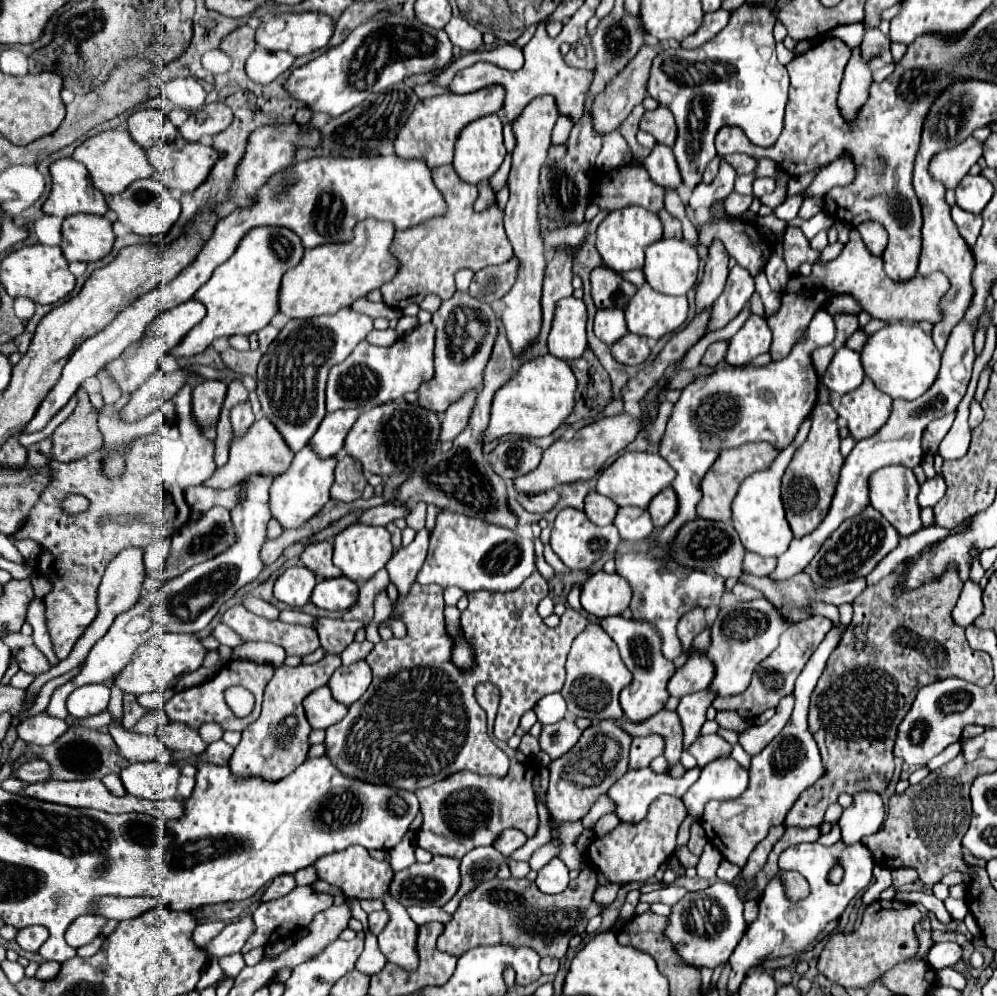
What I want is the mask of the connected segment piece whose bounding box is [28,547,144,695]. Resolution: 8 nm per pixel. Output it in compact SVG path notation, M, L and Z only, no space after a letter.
M128 547L128 549L124 549L124 551L122 551L114 561L110 561L110 565L108 565L108 567L106 567L106 571L104 571L102 583L100 583L100 587L98 587L98 609L100 609L100 611L98 611L96 621L94 621L94 623L88 627L88 631L78 639L78 643L74 645L74 649L72 649L70 657L68 657L68 659L64 659L64 661L60 661L56 667L51 667L48 673L38 675L36 677L36 681L28 687L28 691L30 691L32 695L36 695L36 693L39 693L42 686L50 681L50 679L64 675L74 669L74 667L78 667L78 665L86 659L86 655L88 655L88 651L94 647L94 643L96 643L98 639L102 639L102 635L106 635L106 631L110 629L112 621L114 621L120 613L124 613L124 611L128 611L130 607L134 607L134 605L136 605L136 601L140 599L142 581L144 581L142 549L140 549L140 547Z

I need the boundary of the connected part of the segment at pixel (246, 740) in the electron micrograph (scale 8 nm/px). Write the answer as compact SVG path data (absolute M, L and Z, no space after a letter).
M326 655L314 665L298 665L298 667L276 667L274 677L266 685L264 703L260 717L242 731L242 741L236 745L228 767L236 777L260 775L268 783L276 783L294 771L298 765L306 761L306 753L310 749L308 735L312 731L306 721L302 699L310 695L314 689L326 685L332 673L340 667L338 655Z

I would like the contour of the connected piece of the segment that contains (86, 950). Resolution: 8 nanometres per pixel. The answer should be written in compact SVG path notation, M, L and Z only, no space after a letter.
M98 935L94 941L90 941L88 945L84 945L84 947L80 947L76 953L78 953L78 957L92 957L98 949L100 949L100 945L102 945L102 941L104 941L104 937L102 935Z

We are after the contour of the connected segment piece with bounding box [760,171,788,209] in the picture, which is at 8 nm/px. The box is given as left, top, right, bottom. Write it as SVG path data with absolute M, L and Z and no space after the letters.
M780 171L780 177L776 181L776 191L774 193L768 193L768 195L762 195L760 197L760 203L762 205L768 205L770 209L778 207L786 199L786 181L788 181L788 175Z

